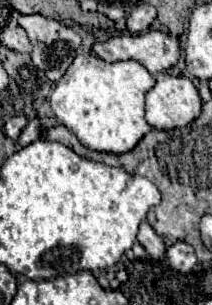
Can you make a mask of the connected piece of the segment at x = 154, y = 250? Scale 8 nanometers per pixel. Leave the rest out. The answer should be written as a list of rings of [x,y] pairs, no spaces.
[[[145,221],[141,223],[139,227],[139,235],[137,235],[137,241],[145,247],[145,251],[155,259],[155,261],[165,261],[165,243],[161,241],[161,237],[153,231],[153,227]]]

